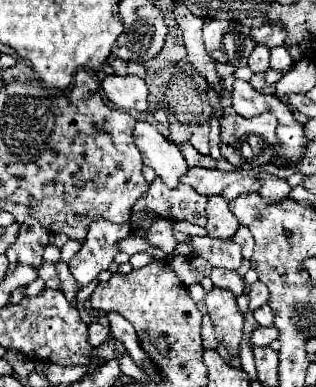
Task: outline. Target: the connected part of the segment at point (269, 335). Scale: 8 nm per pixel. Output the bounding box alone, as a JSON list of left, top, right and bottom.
[252,326,278,346]

